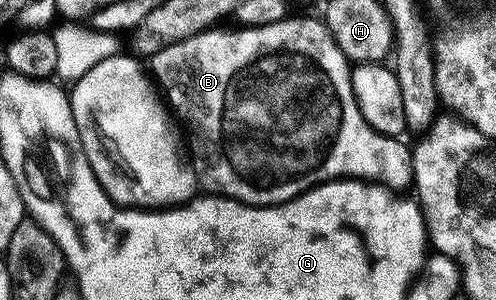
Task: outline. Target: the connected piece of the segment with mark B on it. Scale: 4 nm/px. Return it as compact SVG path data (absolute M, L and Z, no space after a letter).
M285 17L274 25L240 27L235 29L236 31L209 29L189 39L178 41L174 45L166 45L156 55L151 56L151 74L154 76L155 82L162 88L169 108L186 132L186 147L190 152L192 168L196 171L197 184L209 195L223 195L225 199L233 199L251 207L273 207L279 203L285 203L298 197L303 191L309 191L311 187L334 179L358 179L378 183L397 193L403 192L403 187L411 188L413 186L412 152L409 144L404 144L403 138L383 135L370 125L366 125L366 117L362 117L362 113L358 109L358 101L354 97L352 67L342 53L342 49L338 49L334 37L328 31L328 26L319 18L292 18Z

